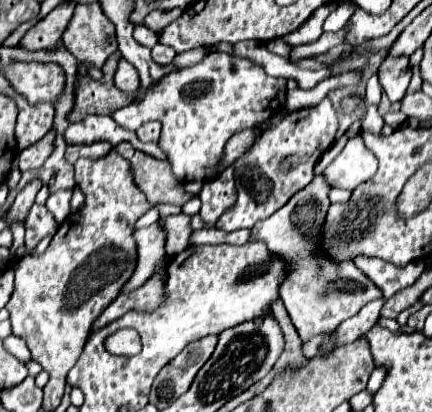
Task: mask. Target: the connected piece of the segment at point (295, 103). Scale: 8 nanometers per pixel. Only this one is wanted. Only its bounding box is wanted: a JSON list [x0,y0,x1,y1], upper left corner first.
[285,72,359,110]

